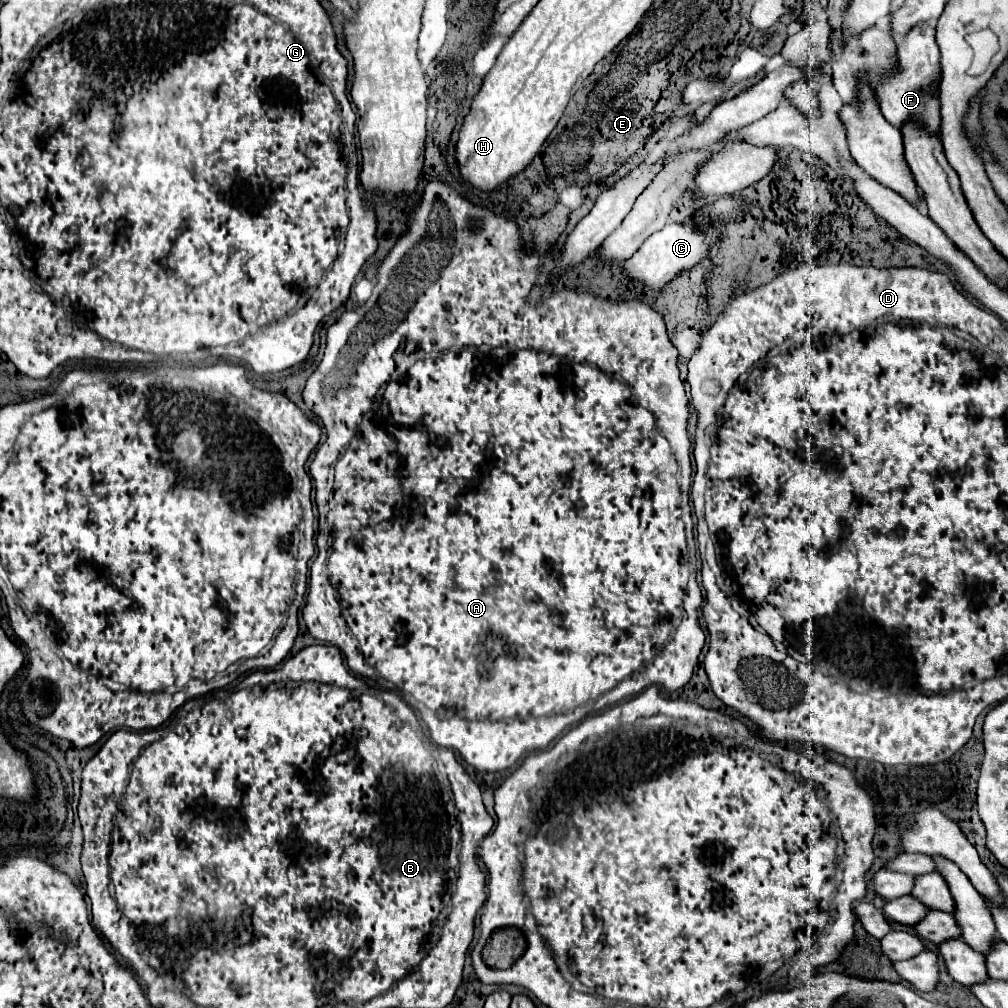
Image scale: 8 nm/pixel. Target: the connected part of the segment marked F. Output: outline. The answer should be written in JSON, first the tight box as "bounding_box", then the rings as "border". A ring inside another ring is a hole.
{"bounding_box":[878,24,942,136],"border":[[[916,24],[910,28],[906,38],[898,44],[898,58],[900,58],[900,72],[888,76],[878,86],[880,110],[884,118],[902,130],[904,124],[912,122],[926,130],[932,136],[940,134],[942,116],[940,116],[940,52],[934,40],[934,24]]]}

